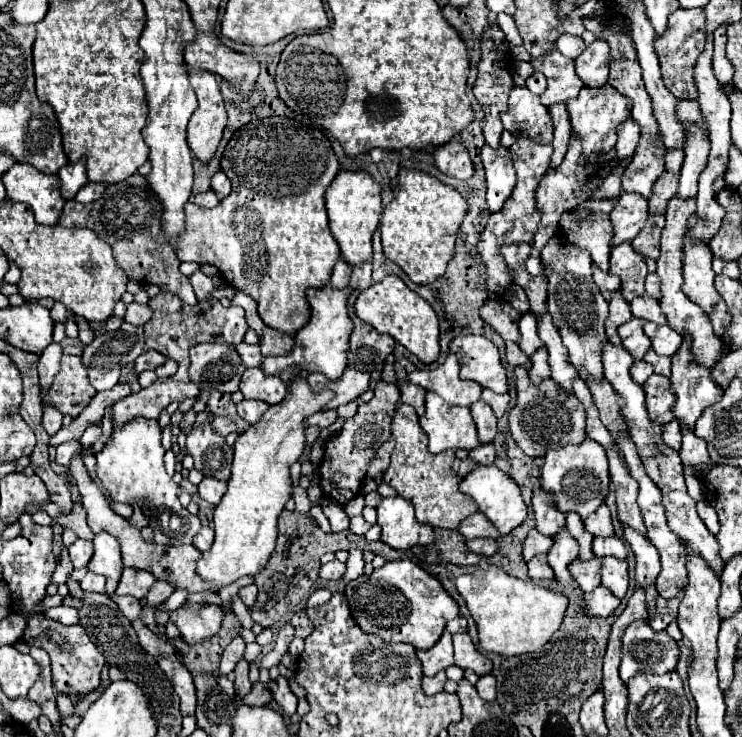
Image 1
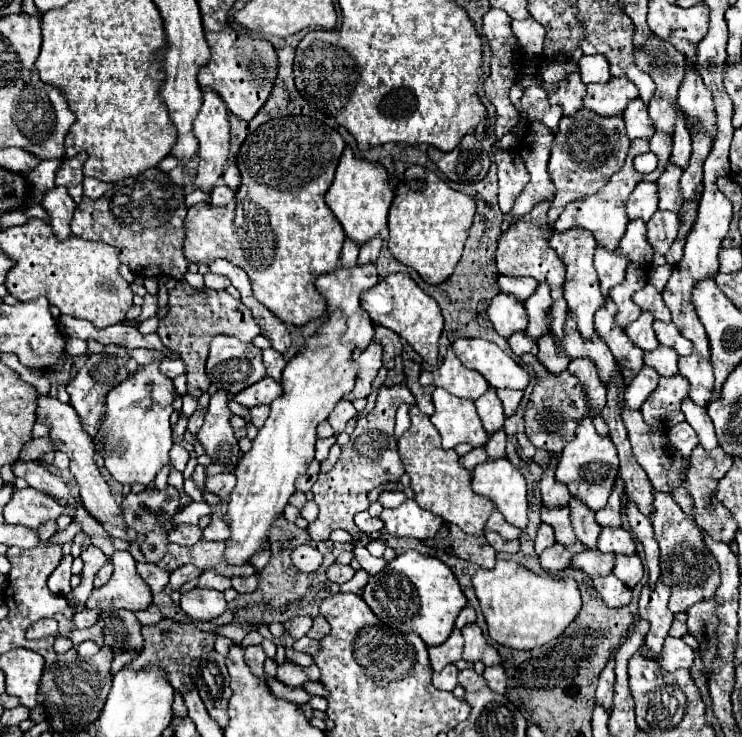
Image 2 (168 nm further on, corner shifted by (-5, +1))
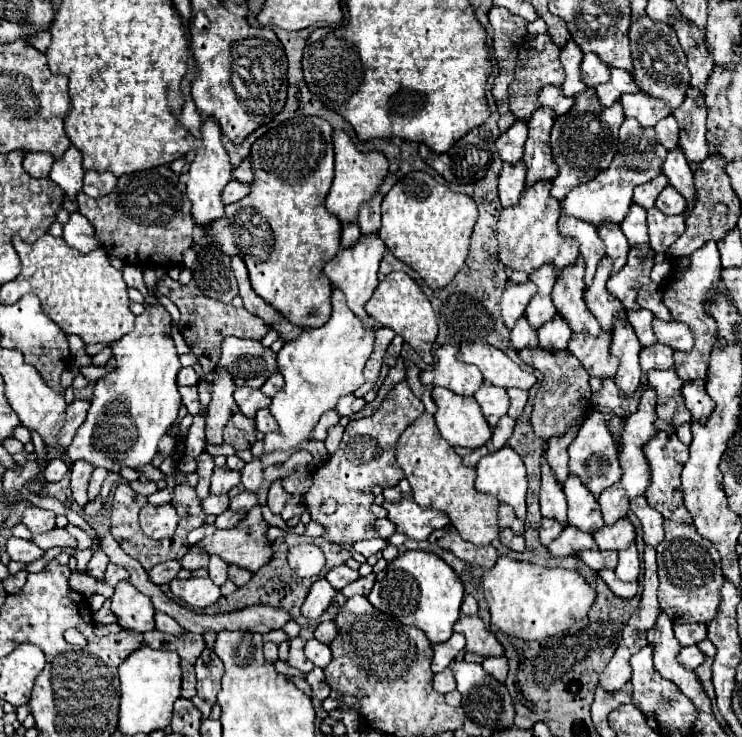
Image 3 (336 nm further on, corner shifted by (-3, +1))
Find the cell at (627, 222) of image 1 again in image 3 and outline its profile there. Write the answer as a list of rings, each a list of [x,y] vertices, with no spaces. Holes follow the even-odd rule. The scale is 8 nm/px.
[[[659,174],[655,180],[647,182],[647,184],[641,184],[635,188],[635,196],[633,196],[633,202],[641,204],[645,210],[651,210],[655,206],[655,200],[657,196],[661,194],[661,190],[669,186],[669,180],[665,174]]]

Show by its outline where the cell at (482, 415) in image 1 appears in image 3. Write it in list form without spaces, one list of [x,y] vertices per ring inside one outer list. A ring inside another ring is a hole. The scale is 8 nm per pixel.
[[[483,384],[479,388],[477,394],[473,394],[475,400],[479,402],[483,414],[485,414],[485,420],[489,422],[491,428],[497,426],[499,418],[507,414],[509,410],[509,396],[507,396],[507,390],[505,388],[499,388],[499,386],[491,386],[491,384]]]

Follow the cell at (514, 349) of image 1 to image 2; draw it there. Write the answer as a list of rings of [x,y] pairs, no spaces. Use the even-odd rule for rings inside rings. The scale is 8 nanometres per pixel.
[[[517,332],[515,336],[511,336],[509,338],[509,346],[511,346],[511,350],[513,350],[515,356],[527,354],[527,352],[537,354],[537,344],[533,340],[527,340],[527,336],[523,332]]]

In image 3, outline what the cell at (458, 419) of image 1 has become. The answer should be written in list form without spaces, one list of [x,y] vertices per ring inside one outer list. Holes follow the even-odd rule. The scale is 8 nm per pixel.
[[[433,388],[433,400],[439,408],[435,414],[439,434],[451,446],[477,448],[491,440],[493,430],[473,396],[453,394],[447,388]]]

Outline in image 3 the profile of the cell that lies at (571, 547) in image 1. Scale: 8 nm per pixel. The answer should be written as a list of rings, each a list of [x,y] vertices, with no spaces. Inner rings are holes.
[[[545,454],[541,460],[541,492],[539,492],[539,500],[541,500],[541,514],[545,518],[555,518],[561,524],[567,524],[567,498],[563,494],[563,486],[557,482],[553,470],[549,468]]]

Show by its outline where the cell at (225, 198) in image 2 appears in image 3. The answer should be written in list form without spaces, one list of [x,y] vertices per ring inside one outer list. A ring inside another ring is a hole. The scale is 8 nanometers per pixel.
[[[231,180],[223,190],[223,202],[233,204],[251,192],[251,184],[243,184],[239,180]]]

